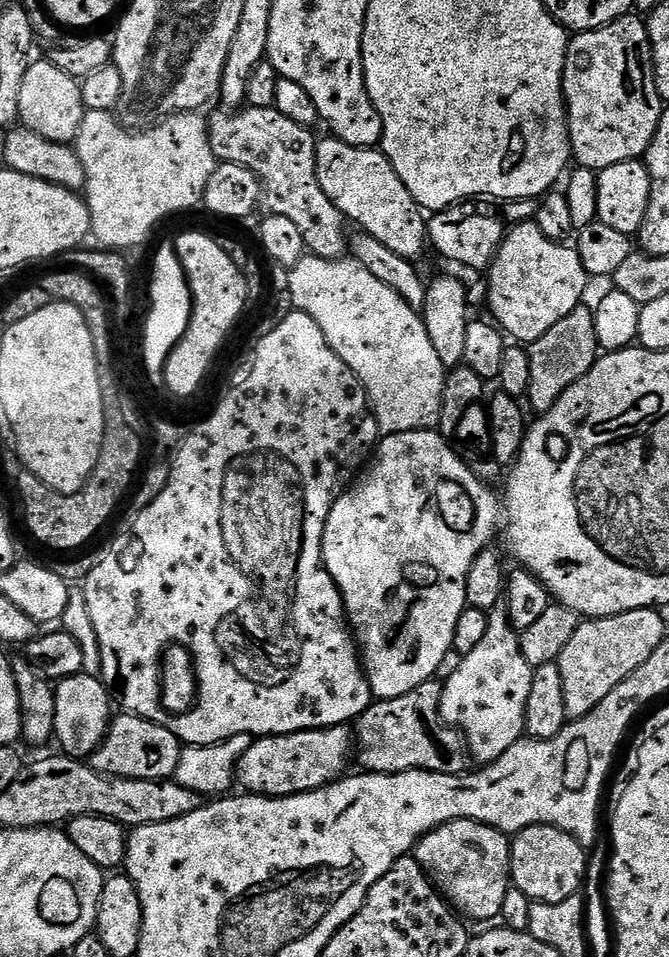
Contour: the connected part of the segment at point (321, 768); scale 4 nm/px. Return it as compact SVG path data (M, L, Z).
M339 724L333 728L311 728L308 732L291 732L285 736L262 736L253 739L248 745L248 749L244 751L244 755L240 757L238 765L238 780L239 783L244 783L249 793L259 794L261 796L296 796L299 792L312 792L315 788L325 788L326 785L331 784L343 777L349 771L348 755L354 752L354 732L351 727Z

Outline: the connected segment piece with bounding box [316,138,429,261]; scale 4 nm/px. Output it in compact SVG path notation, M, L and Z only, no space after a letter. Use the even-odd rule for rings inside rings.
M335 138L327 139L321 139L316 145L318 182L322 186L322 190L326 190L326 198L330 198L330 202L334 202L338 211L351 223L353 220L359 231L374 234L374 238L378 238L378 242L382 242L382 246L390 246L390 250L394 250L394 254L402 254L402 258L415 261L416 256L423 254L424 244L426 248L429 243L426 216L410 194L410 190L406 190L402 178L398 178L392 163L385 158L383 151L376 148L359 148Z

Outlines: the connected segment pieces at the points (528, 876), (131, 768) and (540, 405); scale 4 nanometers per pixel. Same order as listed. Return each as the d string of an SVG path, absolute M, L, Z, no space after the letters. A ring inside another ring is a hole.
M539 824L538 826L530 826L526 830L515 833L511 837L510 843L512 845L512 875L510 877L511 883L518 890L522 890L522 894L526 894L528 899L537 904L553 904L554 902L566 902L566 898L577 895L581 891L580 887L584 884L584 875L588 872L588 855L589 853L584 849L584 847L579 844L573 836L566 834L562 830L557 828L551 828L545 824Z
M120 714L108 726L108 737L92 753L90 763L103 776L121 776L127 780L167 780L175 777L181 742L166 726L141 716Z
M581 306L570 310L566 318L561 318L555 326L550 326L542 338L533 344L527 345L530 358L530 386L526 404L533 413L543 414L562 398L562 394L578 378L582 378L596 364L602 349L599 344L598 334L595 333L595 314L591 307Z

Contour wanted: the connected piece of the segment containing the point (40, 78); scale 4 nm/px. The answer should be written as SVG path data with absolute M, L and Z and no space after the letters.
M37 59L22 78L19 123L55 144L72 144L86 111L77 77L66 74L57 64Z

